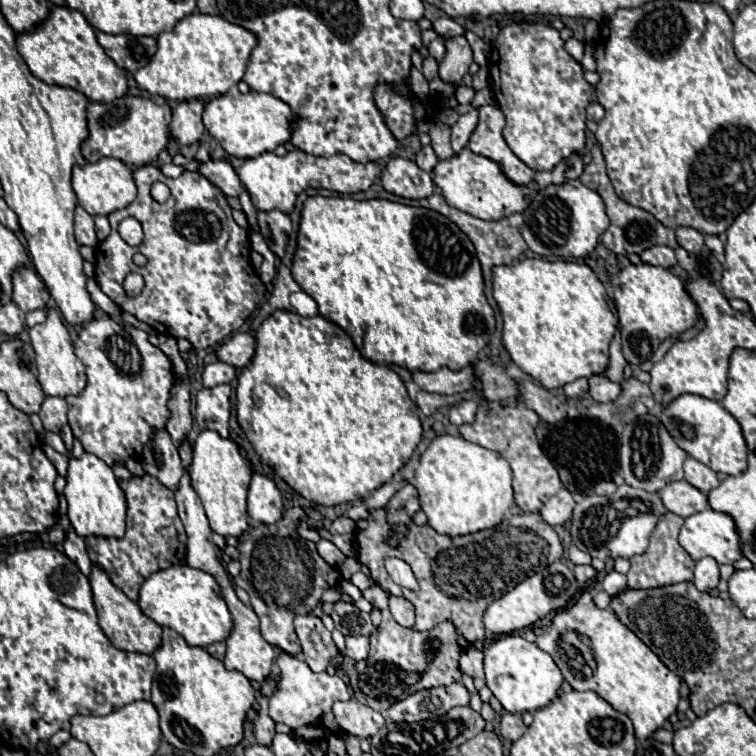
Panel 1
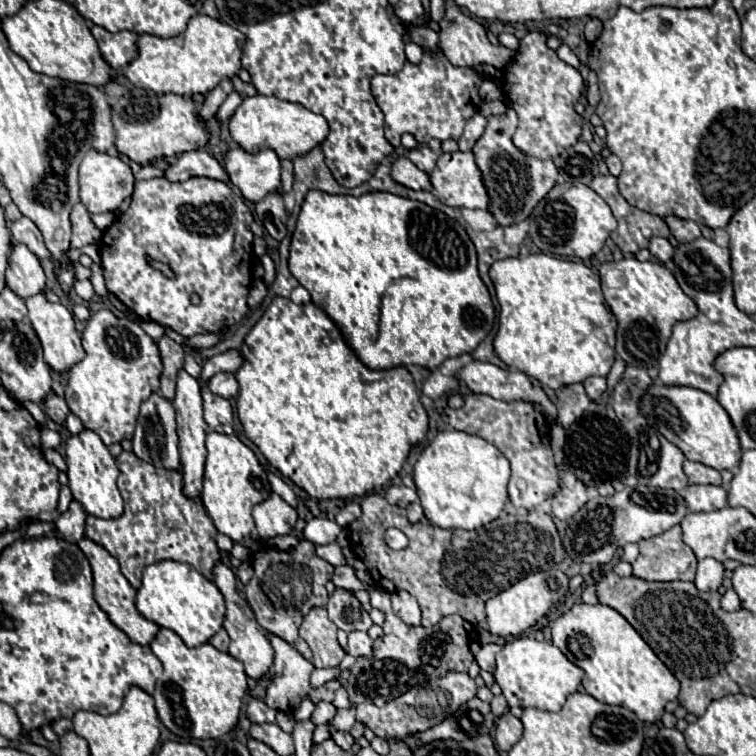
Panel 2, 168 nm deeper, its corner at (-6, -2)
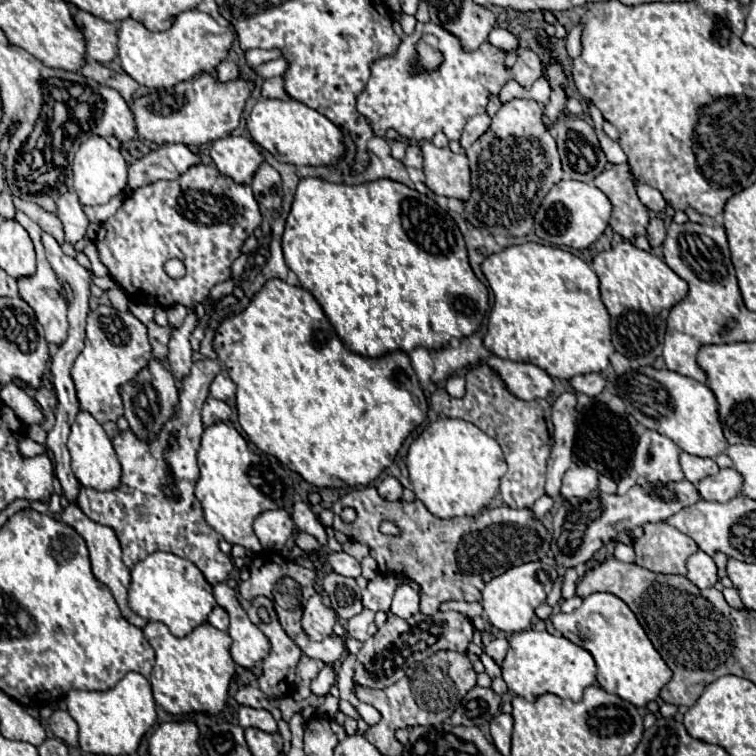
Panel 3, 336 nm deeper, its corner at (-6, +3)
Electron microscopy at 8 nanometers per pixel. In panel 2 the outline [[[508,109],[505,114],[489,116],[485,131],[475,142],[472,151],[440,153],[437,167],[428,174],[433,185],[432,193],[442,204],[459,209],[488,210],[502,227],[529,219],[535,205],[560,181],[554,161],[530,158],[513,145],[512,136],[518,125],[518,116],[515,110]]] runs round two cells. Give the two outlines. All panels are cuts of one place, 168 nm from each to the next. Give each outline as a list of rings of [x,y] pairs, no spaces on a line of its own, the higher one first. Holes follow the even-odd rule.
[[[508,109],[505,114],[489,116],[485,131],[472,149],[490,199],[488,211],[502,227],[529,219],[535,205],[560,181],[554,161],[530,158],[513,145],[518,116]]]
[[[473,151],[440,153],[437,167],[428,176],[433,185],[432,193],[442,204],[459,209],[488,210],[490,199]]]

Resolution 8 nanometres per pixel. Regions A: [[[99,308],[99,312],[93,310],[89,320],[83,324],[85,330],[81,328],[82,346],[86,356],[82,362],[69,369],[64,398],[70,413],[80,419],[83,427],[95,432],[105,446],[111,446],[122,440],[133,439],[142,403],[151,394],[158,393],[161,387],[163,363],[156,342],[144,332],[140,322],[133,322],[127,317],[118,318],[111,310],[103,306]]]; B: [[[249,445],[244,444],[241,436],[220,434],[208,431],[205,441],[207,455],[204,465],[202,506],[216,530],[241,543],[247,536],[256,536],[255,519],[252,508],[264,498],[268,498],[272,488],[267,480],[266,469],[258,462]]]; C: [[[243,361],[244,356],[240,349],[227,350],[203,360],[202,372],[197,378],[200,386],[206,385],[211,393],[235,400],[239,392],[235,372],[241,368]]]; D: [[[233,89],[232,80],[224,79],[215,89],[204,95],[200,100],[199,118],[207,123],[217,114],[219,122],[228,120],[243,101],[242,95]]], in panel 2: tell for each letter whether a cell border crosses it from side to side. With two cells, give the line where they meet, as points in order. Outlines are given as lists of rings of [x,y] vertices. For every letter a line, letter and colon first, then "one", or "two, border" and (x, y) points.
A: one
B: one
C: two, border (234, 373), (225, 371), (215, 373), (206, 384)
D: two, border (233, 91), (222, 101), (216, 113)

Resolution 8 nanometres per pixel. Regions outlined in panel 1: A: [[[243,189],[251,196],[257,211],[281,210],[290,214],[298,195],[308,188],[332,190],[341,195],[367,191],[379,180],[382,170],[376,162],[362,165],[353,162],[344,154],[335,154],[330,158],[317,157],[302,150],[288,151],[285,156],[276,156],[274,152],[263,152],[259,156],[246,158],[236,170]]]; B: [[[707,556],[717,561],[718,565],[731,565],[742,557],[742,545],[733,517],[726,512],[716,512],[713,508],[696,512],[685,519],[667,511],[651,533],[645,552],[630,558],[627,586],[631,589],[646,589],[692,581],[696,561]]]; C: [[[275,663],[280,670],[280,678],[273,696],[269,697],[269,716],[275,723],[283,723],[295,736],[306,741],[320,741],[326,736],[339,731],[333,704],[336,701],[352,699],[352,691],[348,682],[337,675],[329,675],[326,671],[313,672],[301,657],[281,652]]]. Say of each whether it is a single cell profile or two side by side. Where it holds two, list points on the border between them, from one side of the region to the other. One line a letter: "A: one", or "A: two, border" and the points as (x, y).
A: one
B: two, border (684, 519), (678, 531), (677, 541), (695, 561)
C: one

